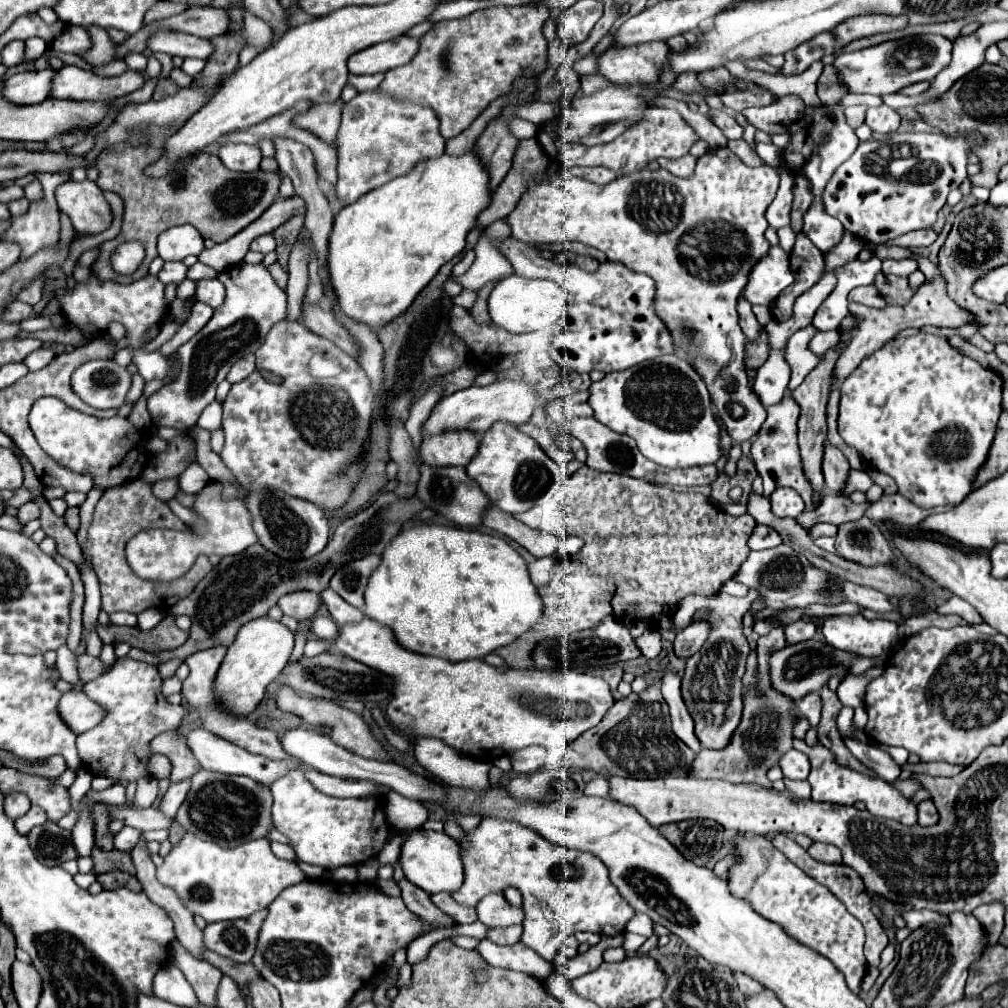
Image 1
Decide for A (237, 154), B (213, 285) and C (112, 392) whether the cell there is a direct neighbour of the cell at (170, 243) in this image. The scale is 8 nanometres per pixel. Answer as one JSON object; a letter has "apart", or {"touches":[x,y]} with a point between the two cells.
{"A":"apart","B":"apart","C":"apart"}

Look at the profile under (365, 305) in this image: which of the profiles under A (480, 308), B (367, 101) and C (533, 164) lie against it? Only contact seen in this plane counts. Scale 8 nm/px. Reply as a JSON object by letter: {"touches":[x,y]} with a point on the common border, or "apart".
{"A":"apart","B":{"touches":[395,177]},"C":{"touches":[485,208]}}

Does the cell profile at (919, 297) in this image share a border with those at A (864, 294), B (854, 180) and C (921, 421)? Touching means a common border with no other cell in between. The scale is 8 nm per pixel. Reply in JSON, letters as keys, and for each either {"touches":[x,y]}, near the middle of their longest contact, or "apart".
{"A":{"touches":[868,305]},"B":{"touches":[881,242]},"C":{"touches":[865,357]}}

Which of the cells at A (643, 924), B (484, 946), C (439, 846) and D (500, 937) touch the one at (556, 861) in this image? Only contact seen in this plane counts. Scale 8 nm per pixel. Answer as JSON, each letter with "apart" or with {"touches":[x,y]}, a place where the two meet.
{"A":{"touches":[630,920]},"B":{"touches":[536,952]},"C":{"touches":[463,867]},"D":{"touches":[522,932]}}

